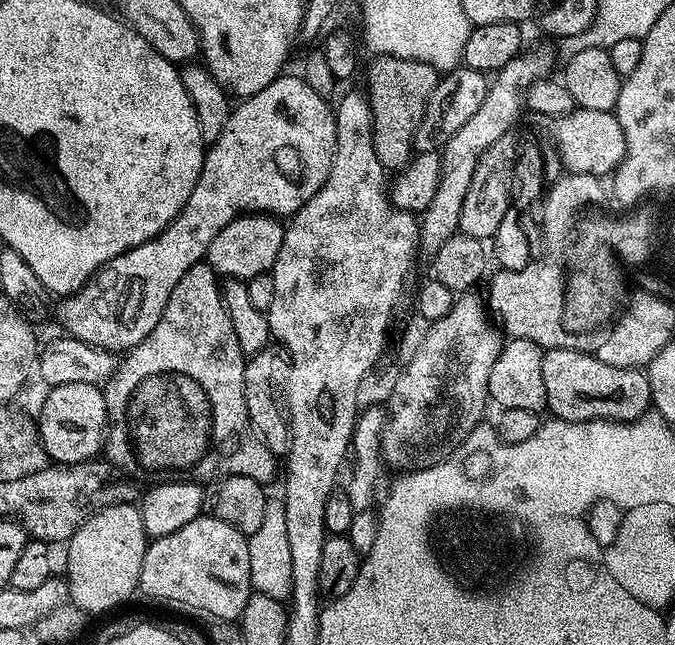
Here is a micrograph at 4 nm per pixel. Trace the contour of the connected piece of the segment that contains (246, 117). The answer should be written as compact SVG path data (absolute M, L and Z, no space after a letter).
M281 74L266 90L243 97L240 104L231 109L228 121L216 140L204 154L202 174L186 198L186 206L154 238L134 246L124 253L128 258L164 258L166 290L178 286L178 278L190 270L190 266L201 263L207 257L210 242L232 220L249 214L267 214L277 218L291 218L315 192L326 182L332 165L336 145L336 113L333 105L320 96L299 75Z

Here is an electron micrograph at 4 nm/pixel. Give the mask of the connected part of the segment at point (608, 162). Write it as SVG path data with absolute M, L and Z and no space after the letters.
M573 108L564 116L551 121L552 136L556 139L556 152L569 173L577 177L604 176L614 172L624 156L624 131L615 112Z

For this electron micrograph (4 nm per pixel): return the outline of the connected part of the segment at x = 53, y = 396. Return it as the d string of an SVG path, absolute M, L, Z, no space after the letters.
M86 382L53 384L40 408L38 427L40 440L48 452L49 461L57 464L77 464L101 455L108 427L106 398L97 385Z

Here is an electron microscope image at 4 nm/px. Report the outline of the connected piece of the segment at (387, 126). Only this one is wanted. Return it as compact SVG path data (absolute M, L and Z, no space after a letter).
M397 56L371 57L368 64L368 90L366 97L372 111L372 141L374 150L386 170L399 170L412 159L412 135L416 123L424 113L424 103L434 90L438 79L436 69L417 60Z

